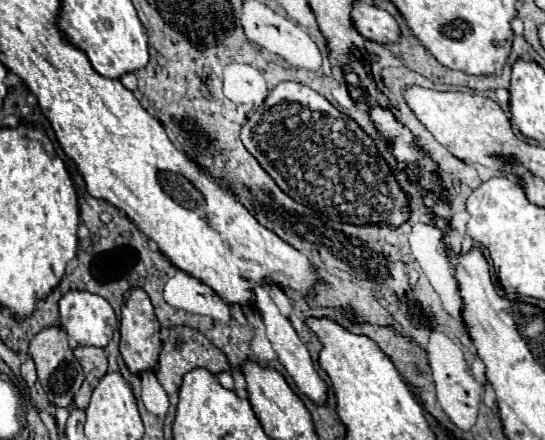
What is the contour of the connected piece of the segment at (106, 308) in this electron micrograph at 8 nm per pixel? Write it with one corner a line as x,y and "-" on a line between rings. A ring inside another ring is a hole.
68,291
60,299
60,323
62,323
62,329
68,333
68,343
72,349
80,345
106,347
114,335
118,319
114,315
114,309
104,297
88,291

